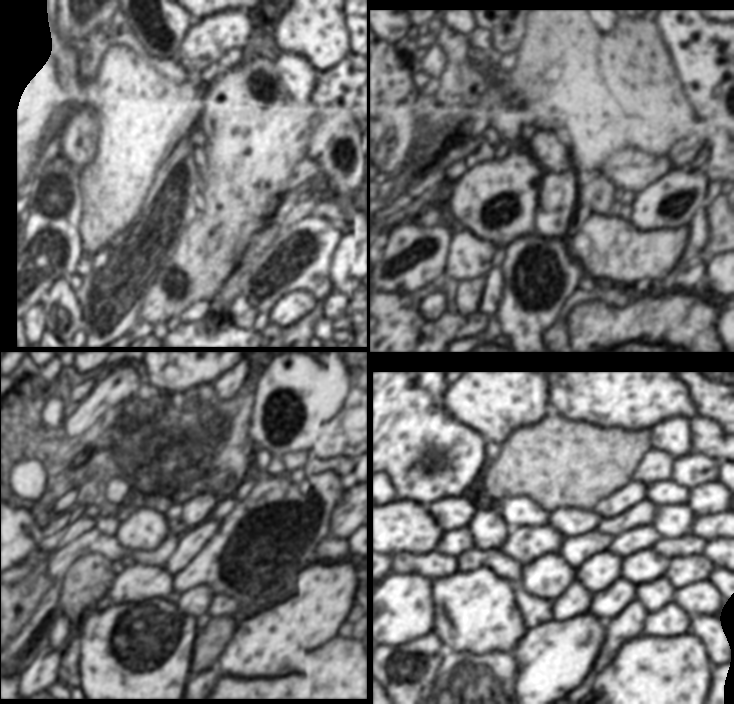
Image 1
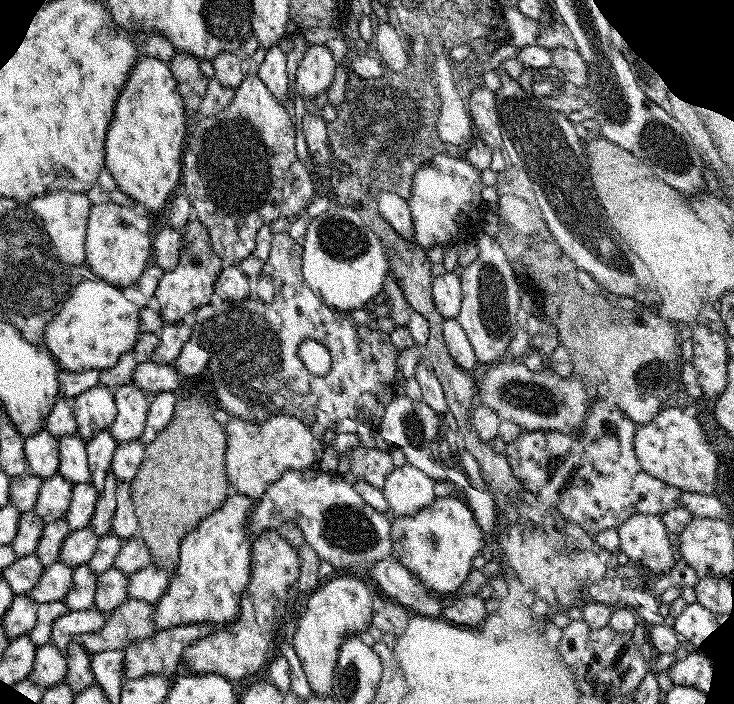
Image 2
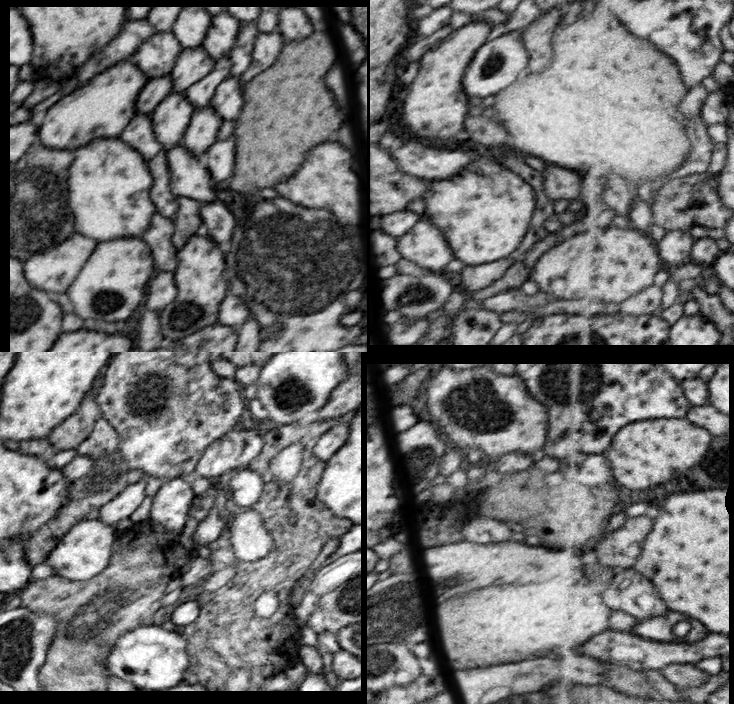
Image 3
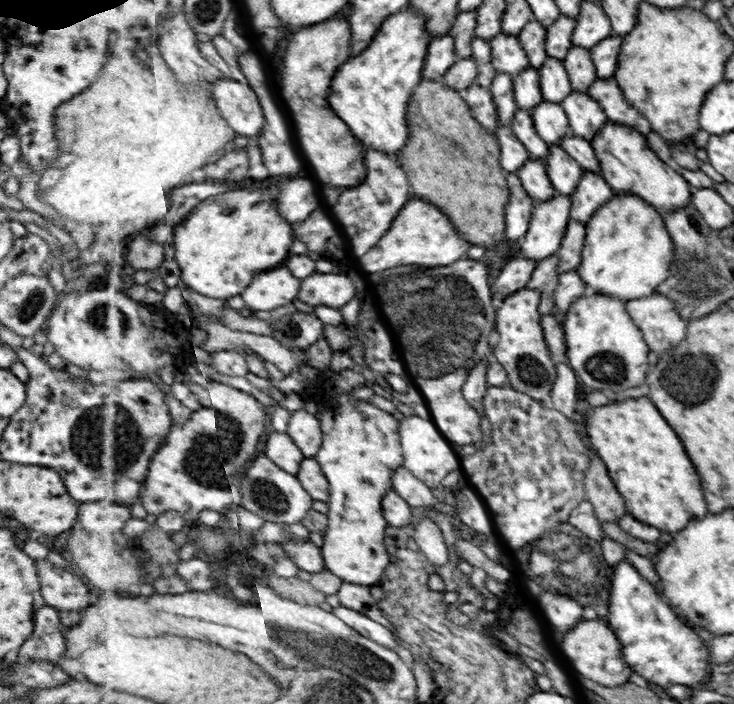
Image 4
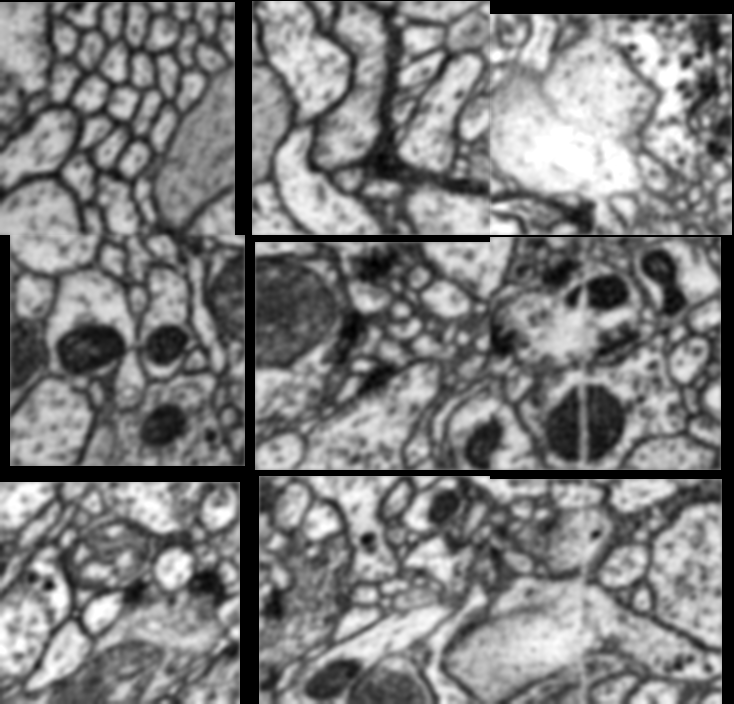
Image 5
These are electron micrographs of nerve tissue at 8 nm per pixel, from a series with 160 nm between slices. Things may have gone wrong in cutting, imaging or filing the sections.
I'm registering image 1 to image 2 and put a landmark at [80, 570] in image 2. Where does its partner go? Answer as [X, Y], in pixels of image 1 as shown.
[704, 515]

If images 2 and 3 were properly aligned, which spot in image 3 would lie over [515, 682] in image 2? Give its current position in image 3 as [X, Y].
[643, 149]

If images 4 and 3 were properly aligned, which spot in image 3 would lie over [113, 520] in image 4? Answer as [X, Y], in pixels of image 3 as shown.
[566, 472]

